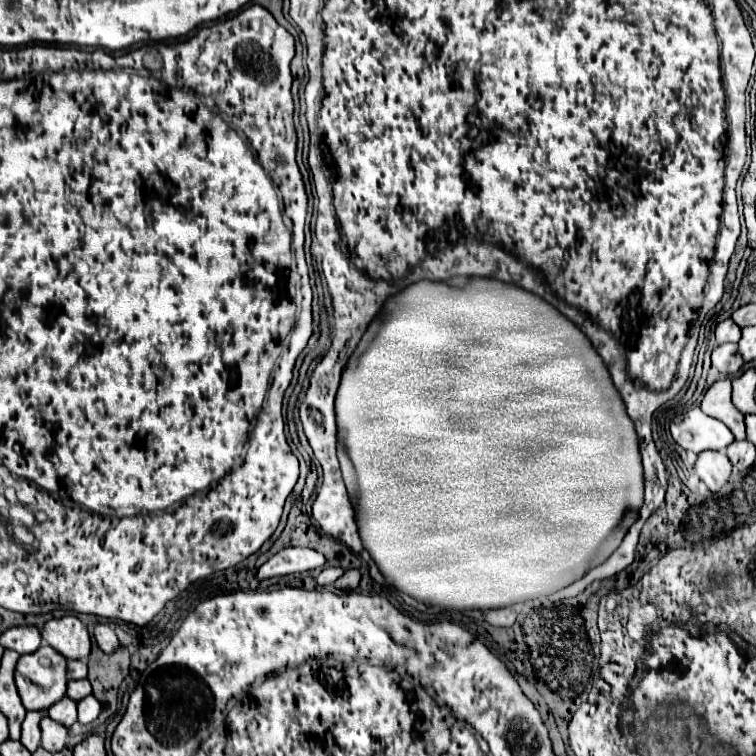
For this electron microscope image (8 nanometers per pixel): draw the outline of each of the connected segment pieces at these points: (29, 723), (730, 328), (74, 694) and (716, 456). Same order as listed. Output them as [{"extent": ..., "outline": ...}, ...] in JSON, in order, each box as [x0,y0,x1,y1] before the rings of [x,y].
[{"extent":[21,711,45,753],"outline":[[[29,711],[25,721],[23,721],[23,733],[21,733],[21,743],[31,751],[35,753],[37,747],[39,747],[39,741],[41,741],[41,719],[45,717],[45,711]]]},{"extent":[715,319,741,343],"outline":[[[725,319],[717,325],[715,337],[717,337],[717,343],[727,343],[727,341],[737,343],[741,339],[741,327],[733,319]]]},{"extent":[67,679,93,701],"outline":[[[87,679],[69,681],[69,685],[67,685],[67,695],[69,695],[71,699],[75,699],[75,701],[79,701],[79,699],[91,695],[91,693],[93,693],[93,687],[91,687],[91,683],[89,683]]]},{"extent":[695,451,731,493],"outline":[[[703,451],[695,463],[695,473],[709,491],[717,493],[731,475],[731,461],[723,451]]]}]

